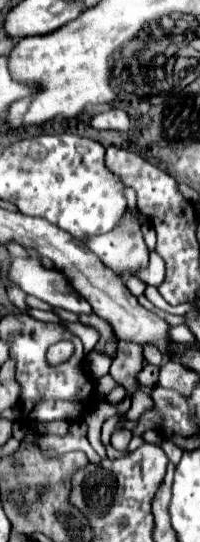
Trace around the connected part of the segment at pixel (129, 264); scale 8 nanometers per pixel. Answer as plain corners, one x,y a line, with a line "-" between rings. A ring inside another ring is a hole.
129,207
119,227
113,227
111,233
91,235
85,245
95,251
95,255
99,255
99,259
103,259
103,263
107,263
107,267
115,273
133,275
149,263
149,249
141,235
139,217
133,215

